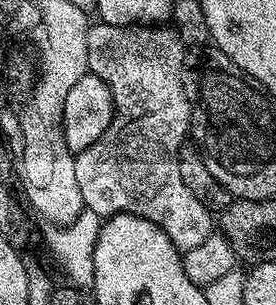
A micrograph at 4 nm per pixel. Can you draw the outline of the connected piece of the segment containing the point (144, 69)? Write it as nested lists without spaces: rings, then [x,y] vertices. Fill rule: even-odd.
[[[95,23],[88,28],[87,68],[89,72],[100,77],[110,87],[111,94],[113,95],[113,103],[115,104],[115,114],[105,131],[105,135],[101,135],[101,139],[97,139],[97,143],[85,147],[85,151],[75,154],[75,170],[77,171],[77,187],[81,187],[84,206],[94,211],[99,218],[106,219],[115,213],[128,213],[129,215],[144,217],[145,219],[149,219],[157,227],[161,227],[161,231],[165,231],[165,235],[169,235],[169,239],[179,250],[186,251],[193,247],[198,247],[203,240],[209,239],[209,235],[213,231],[213,213],[212,210],[205,208],[201,203],[201,199],[197,199],[197,195],[193,195],[193,191],[189,191],[189,187],[185,187],[185,179],[181,179],[179,150],[183,148],[185,142],[188,140],[191,127],[191,108],[189,107],[189,99],[185,95],[185,87],[183,86],[183,71],[185,68],[183,49],[185,50],[185,42],[181,40],[178,33],[171,27],[105,25]]]

